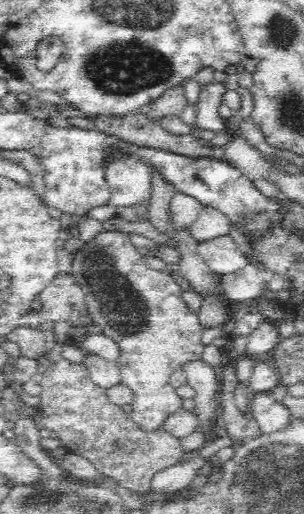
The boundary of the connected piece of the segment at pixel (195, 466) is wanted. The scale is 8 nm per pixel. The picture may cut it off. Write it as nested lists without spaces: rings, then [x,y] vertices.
[[[198,451],[188,452],[188,458],[184,462],[171,465],[153,476],[151,490],[174,493],[188,488],[205,461]]]

